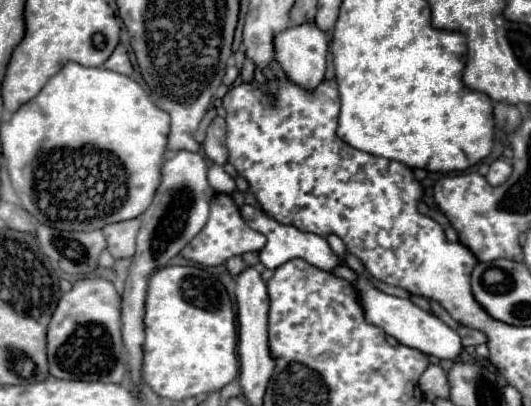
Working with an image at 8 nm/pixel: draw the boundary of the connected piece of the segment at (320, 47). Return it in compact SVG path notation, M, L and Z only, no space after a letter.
M298 24L290 26L284 32L276 34L274 38L274 58L282 66L282 70L290 76L290 80L306 90L314 90L322 80L326 72L326 50L328 42L326 36L316 24Z

